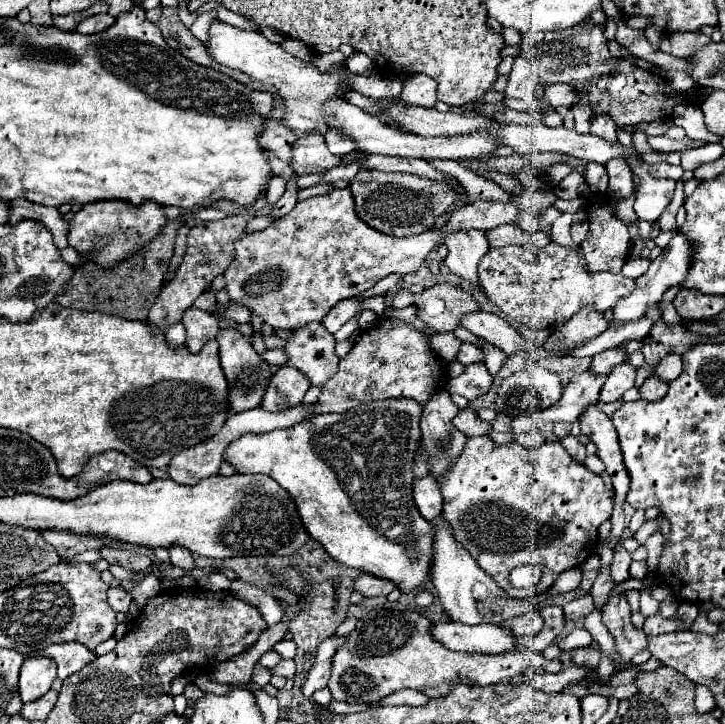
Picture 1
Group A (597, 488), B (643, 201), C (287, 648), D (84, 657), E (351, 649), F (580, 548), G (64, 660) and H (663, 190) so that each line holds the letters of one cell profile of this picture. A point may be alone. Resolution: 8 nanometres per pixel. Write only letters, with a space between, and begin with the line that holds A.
A F
B H
C
D G
E

